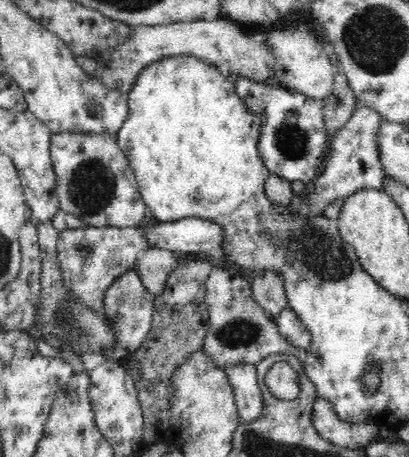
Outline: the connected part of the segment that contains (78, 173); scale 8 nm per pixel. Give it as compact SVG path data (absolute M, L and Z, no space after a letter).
M83 130L53 132L50 135L50 157L56 175L56 190L59 194L61 209L65 213L72 213L95 227L131 227L135 224L143 224L145 209L148 205L143 199L134 172L120 149L117 138L105 132Z

